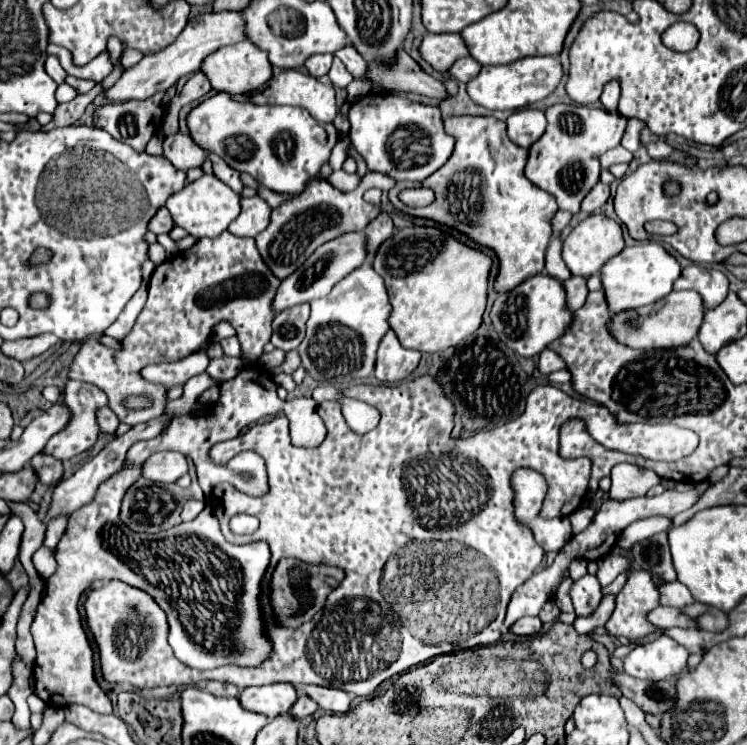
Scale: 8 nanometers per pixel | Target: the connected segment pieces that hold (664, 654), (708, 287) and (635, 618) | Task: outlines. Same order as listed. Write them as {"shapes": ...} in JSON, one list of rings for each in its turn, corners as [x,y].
{"shapes":[[[[661,633],[655,641],[635,647],[625,659],[623,669],[637,679],[671,679],[687,669],[687,649]]],[[[689,265],[681,271],[681,277],[675,281],[673,289],[675,291],[683,291],[683,289],[697,291],[703,299],[703,307],[713,309],[727,297],[729,281],[717,269],[709,269],[703,265]]],[[[631,565],[627,581],[615,597],[615,611],[607,621],[607,631],[613,637],[627,637],[631,641],[643,639],[655,627],[647,621],[647,613],[659,605],[659,589],[649,573]]]]}

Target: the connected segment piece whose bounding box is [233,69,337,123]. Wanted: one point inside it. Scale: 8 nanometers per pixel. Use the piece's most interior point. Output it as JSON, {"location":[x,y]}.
{"location":[291,87]}

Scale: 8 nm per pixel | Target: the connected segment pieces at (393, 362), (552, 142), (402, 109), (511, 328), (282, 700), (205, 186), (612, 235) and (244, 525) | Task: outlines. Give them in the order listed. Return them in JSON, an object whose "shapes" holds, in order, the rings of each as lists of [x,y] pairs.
{"shapes":[[[[389,329],[377,349],[375,377],[387,383],[403,381],[415,371],[415,367],[419,365],[419,359],[421,359],[421,353],[401,347],[395,333]]],[[[553,105],[545,111],[547,131],[531,145],[525,175],[531,183],[539,185],[557,199],[559,209],[579,213],[581,199],[599,181],[599,157],[621,145],[627,129],[627,119],[619,113],[609,113],[591,105]]],[[[369,93],[349,109],[349,139],[365,159],[369,171],[389,175],[395,181],[423,181],[447,163],[455,149],[455,137],[443,129],[441,109],[397,97],[393,93]]],[[[537,273],[535,277],[529,277],[527,281],[517,285],[517,289],[499,293],[499,297],[491,307],[489,317],[499,339],[509,349],[519,353],[521,357],[535,357],[551,341],[563,335],[563,331],[567,331],[573,313],[565,309],[565,291],[561,283],[547,273]]],[[[275,683],[263,687],[247,687],[239,695],[239,703],[243,709],[265,715],[267,719],[275,719],[285,715],[295,703],[297,693],[289,683]]],[[[203,175],[201,179],[187,183],[181,191],[173,193],[165,207],[169,209],[175,225],[183,227],[195,239],[201,237],[217,237],[221,231],[229,227],[229,223],[239,215],[239,195],[233,193],[225,183],[221,183],[215,175]]],[[[589,215],[587,219],[583,219],[563,241],[563,251],[561,257],[565,261],[565,265],[569,267],[569,271],[573,275],[581,275],[581,277],[589,277],[599,273],[599,269],[603,267],[603,263],[607,259],[611,259],[613,255],[617,255],[621,249],[625,247],[623,243],[623,235],[621,235],[621,227],[617,221],[605,217],[605,215]]],[[[238,514],[231,518],[230,529],[235,534],[253,534],[259,527],[259,520],[247,514]]]]}

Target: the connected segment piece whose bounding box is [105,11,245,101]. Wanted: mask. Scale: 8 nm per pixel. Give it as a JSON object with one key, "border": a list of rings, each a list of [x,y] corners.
{"border":[[[205,11],[203,15],[189,19],[187,27],[181,31],[181,35],[175,39],[175,43],[171,43],[167,49],[153,53],[153,55],[145,55],[135,67],[127,69],[121,79],[109,89],[105,91],[105,97],[111,101],[125,101],[125,99],[147,99],[151,95],[155,95],[157,91],[167,91],[171,85],[175,85],[181,77],[189,75],[189,73],[197,73],[199,65],[203,61],[203,57],[207,57],[209,53],[213,53],[219,47],[243,41],[243,19],[241,13],[235,11]]]}

